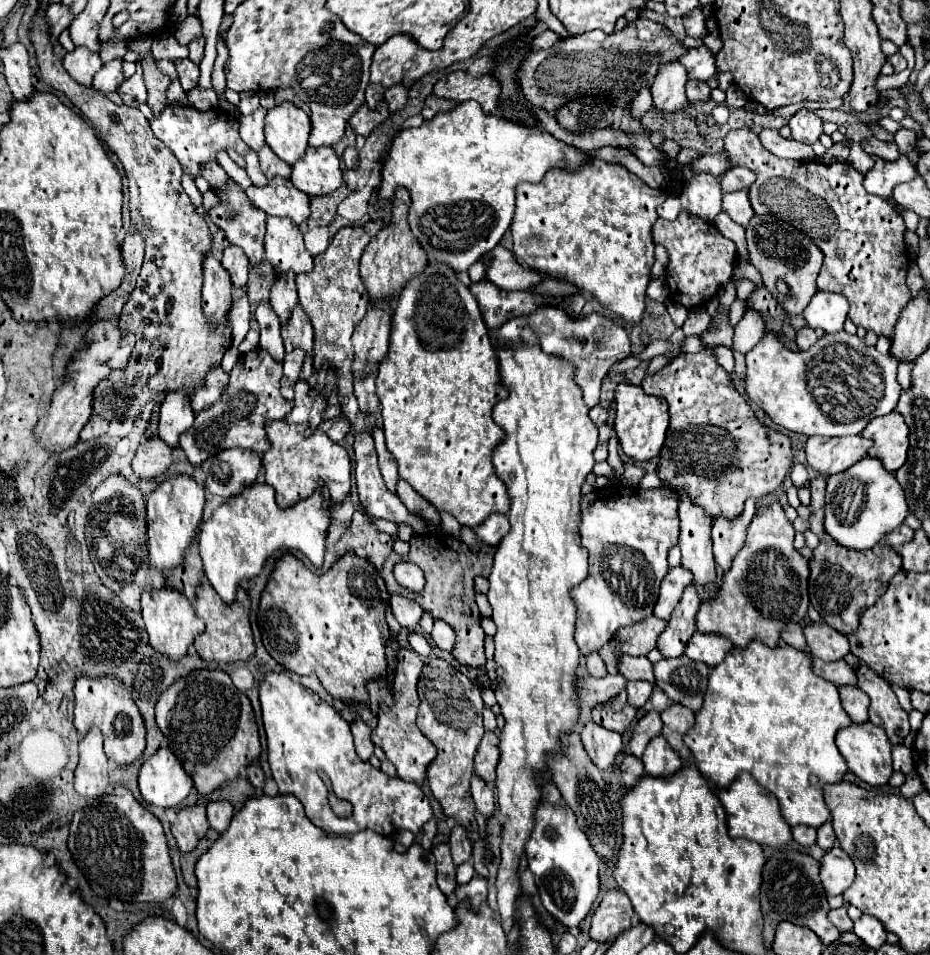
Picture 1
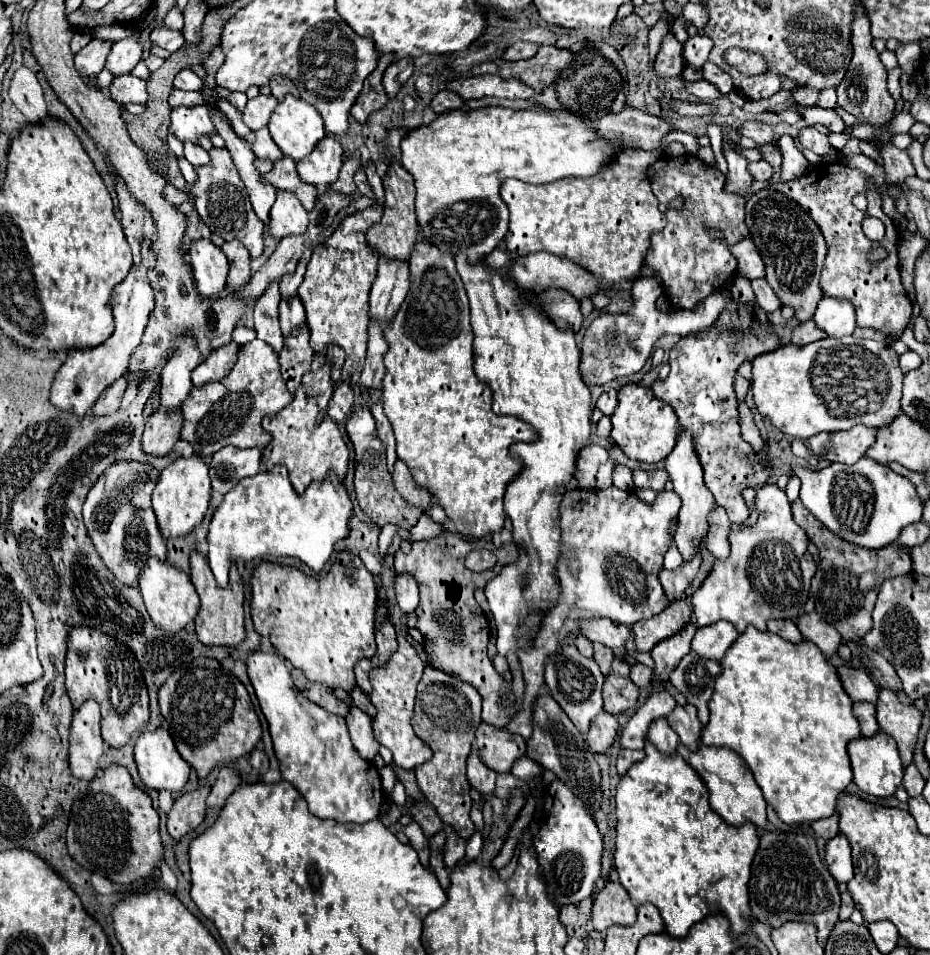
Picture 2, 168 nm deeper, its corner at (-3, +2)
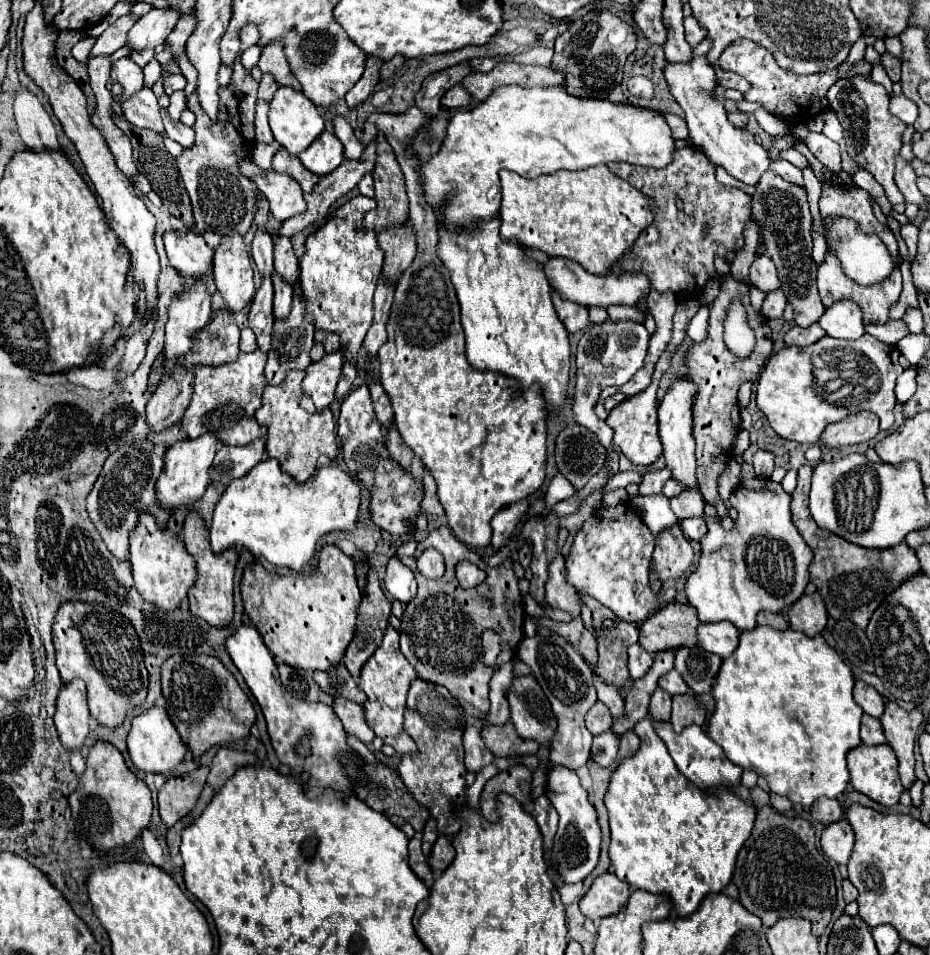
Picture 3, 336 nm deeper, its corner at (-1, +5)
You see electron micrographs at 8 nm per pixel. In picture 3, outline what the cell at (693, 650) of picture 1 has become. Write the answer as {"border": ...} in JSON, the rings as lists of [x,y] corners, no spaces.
{"border":[[[729,622],[699,624],[697,640],[707,652],[713,652],[713,654],[719,654],[721,658],[727,658],[737,648],[739,630],[735,626],[729,626]]]}

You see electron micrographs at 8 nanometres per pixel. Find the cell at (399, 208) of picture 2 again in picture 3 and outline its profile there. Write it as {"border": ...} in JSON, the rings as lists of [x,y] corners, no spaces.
{"border":[[[377,134],[377,164],[373,170],[373,180],[377,208],[365,214],[363,228],[391,230],[393,226],[403,226],[409,218],[405,178],[395,152],[383,134]]]}

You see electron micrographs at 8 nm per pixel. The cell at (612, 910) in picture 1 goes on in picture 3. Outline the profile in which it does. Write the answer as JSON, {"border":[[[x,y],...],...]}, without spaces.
{"border":[[[607,872],[595,878],[589,892],[581,898],[579,908],[587,918],[599,922],[601,918],[619,914],[621,908],[627,904],[629,894],[629,886],[621,882],[615,874]]]}

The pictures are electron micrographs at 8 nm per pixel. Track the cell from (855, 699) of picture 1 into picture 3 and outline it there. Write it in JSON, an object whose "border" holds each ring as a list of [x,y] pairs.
{"border":[[[863,714],[863,722],[861,722],[861,742],[863,744],[885,744],[885,736],[883,736],[883,728],[879,718],[873,718],[869,714]]]}

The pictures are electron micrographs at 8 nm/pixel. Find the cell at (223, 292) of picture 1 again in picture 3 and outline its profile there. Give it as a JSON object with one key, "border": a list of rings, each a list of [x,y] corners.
{"border":[[[167,232],[163,236],[165,250],[173,268],[193,282],[205,278],[213,268],[213,248],[207,246],[203,236],[193,232]]]}

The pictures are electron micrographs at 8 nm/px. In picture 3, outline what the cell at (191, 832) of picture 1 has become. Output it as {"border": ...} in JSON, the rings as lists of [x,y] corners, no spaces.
{"border":[[[201,766],[191,774],[171,778],[165,782],[163,790],[159,792],[159,814],[167,828],[171,828],[195,808],[199,794],[207,782],[207,774],[209,768]]]}

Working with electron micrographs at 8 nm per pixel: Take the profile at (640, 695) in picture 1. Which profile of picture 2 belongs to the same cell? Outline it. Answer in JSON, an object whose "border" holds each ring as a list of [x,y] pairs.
{"border":[[[635,663],[631,667],[631,679],[637,687],[649,687],[651,685],[651,669],[641,663]]]}

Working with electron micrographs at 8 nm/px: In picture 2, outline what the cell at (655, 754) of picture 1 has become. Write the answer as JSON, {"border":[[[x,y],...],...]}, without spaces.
{"border":[[[667,717],[655,719],[653,725],[649,727],[649,741],[665,755],[675,755],[677,753],[677,745],[679,745],[679,737],[677,733],[667,725]]]}

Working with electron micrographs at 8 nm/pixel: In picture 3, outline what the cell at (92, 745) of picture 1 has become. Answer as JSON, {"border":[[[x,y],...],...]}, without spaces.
{"border":[[[73,680],[69,686],[63,686],[57,698],[57,712],[55,712],[55,726],[65,750],[79,752],[85,738],[89,736],[89,704],[87,704],[87,690],[85,682]]]}

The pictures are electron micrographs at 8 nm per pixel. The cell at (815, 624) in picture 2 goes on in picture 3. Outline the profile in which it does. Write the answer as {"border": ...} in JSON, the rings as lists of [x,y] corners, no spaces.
{"border":[[[819,594],[801,596],[789,610],[789,624],[793,630],[799,630],[807,636],[817,636],[827,626],[827,612]]]}

